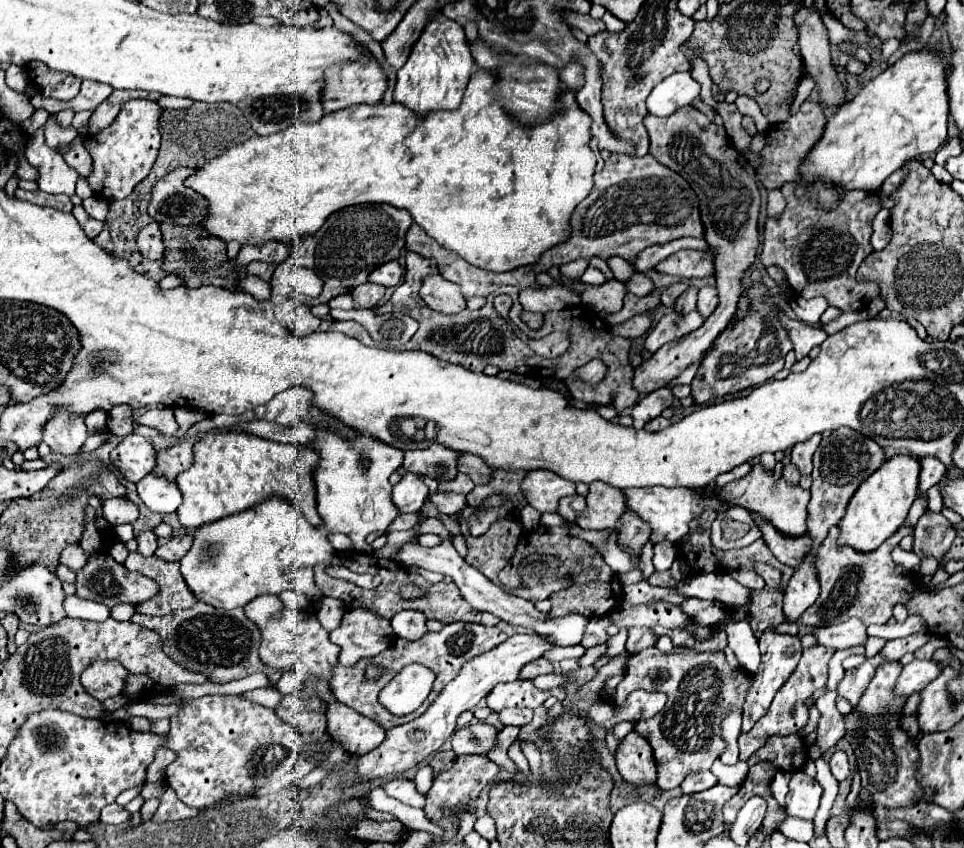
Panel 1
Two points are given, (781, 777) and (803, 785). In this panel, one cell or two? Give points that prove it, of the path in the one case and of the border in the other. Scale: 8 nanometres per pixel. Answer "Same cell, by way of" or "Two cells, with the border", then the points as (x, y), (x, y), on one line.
Two cells, with the border (785, 810), (785, 798), (788, 794), (789, 784), (792, 780), (793, 774)

